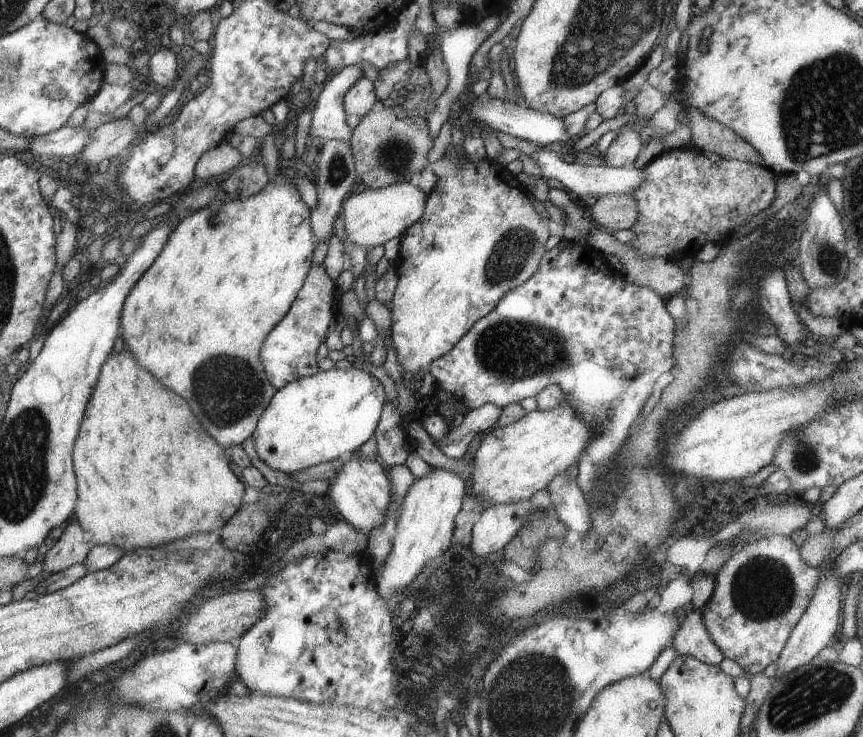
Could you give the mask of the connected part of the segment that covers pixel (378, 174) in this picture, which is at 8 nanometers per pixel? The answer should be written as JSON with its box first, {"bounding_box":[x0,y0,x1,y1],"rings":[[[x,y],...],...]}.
{"bounding_box":[350,106,433,189],"rings":[[[378,106],[361,118],[353,130],[350,142],[360,180],[371,189],[388,187],[401,181],[415,181],[421,170],[429,168],[426,163],[427,154],[433,146],[433,138],[430,134],[430,122],[425,117],[401,118],[390,106]]]}

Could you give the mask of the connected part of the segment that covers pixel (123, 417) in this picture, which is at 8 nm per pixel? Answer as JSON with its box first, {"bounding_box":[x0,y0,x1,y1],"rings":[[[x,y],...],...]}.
{"bounding_box":[74,348,248,553],"rings":[[[129,348],[110,354],[100,374],[81,425],[81,438],[74,450],[80,496],[77,522],[93,534],[96,545],[119,547],[125,553],[137,549],[166,547],[199,533],[211,533],[236,516],[248,485],[231,468],[229,451],[203,430],[189,402],[165,388],[148,370],[143,370]]]}

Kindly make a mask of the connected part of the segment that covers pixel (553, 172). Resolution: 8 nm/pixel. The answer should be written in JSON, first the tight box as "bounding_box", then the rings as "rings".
{"bounding_box":[529,148,644,198],"rings":[[[547,148],[539,150],[529,155],[539,166],[540,176],[545,178],[553,178],[557,182],[561,182],[568,192],[573,192],[573,197],[581,198],[592,194],[593,196],[603,196],[604,194],[629,193],[631,189],[644,181],[642,168],[635,167],[611,167],[611,166],[587,166],[577,163],[565,163],[563,159],[557,156],[557,153],[551,152]]]}

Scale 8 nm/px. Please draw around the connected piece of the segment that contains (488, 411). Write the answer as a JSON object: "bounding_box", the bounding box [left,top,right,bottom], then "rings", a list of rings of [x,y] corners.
{"bounding_box":[434,403,500,458],"rings":[[[485,403],[476,409],[464,411],[456,424],[451,426],[450,433],[438,441],[434,440],[435,444],[448,457],[464,458],[465,451],[469,450],[470,441],[495,424],[500,410],[493,403]]]}

